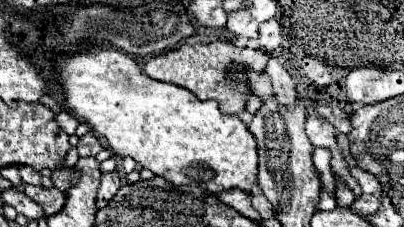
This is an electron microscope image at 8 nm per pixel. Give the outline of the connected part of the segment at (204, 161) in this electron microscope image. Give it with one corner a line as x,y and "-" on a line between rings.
98,50
74,56
56,56
54,68
60,76
62,90
66,94
66,104
70,112
86,122
98,136
106,138
110,150
118,156
130,156
144,168
152,170
156,176
166,178
174,184
196,184
212,194
224,190
240,188
252,194
258,176
258,148
248,126
234,114
222,114
214,100
198,100
186,88
164,84
148,78
140,66
124,52
118,50

